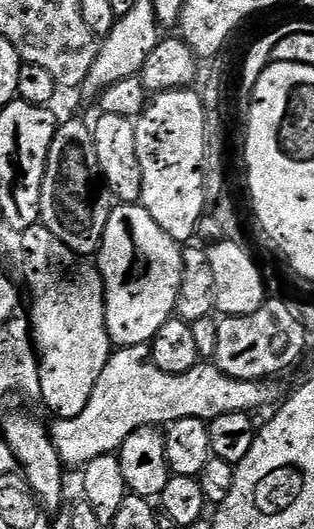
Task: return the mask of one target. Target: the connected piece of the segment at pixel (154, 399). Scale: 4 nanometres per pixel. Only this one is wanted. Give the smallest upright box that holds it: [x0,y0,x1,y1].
[50,345,275,467]

